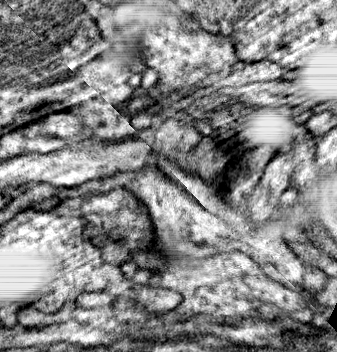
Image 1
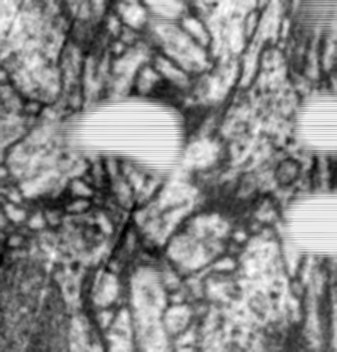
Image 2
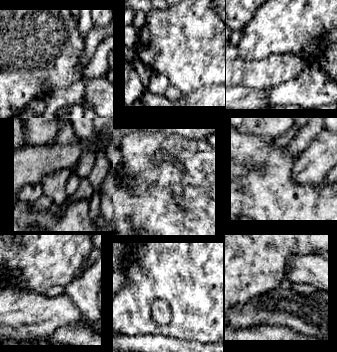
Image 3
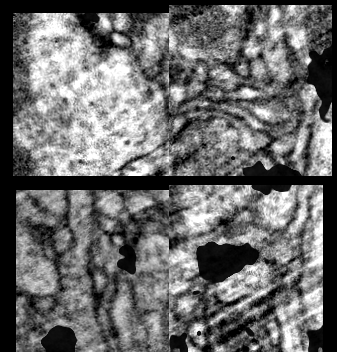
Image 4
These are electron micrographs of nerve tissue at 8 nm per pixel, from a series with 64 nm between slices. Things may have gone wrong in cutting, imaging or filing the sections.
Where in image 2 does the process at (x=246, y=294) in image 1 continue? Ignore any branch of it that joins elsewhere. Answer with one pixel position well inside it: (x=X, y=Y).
(x=268, y=125)

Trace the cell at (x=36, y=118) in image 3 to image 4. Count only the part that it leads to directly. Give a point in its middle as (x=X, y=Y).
(x=284, y=144)

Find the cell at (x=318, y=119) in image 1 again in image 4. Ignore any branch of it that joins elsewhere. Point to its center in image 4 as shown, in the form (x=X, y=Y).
(x=109, y=202)

